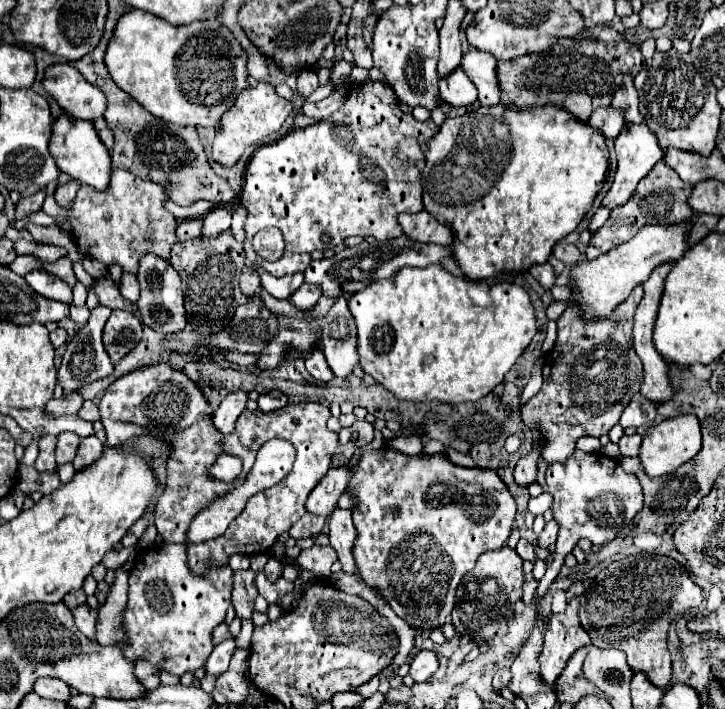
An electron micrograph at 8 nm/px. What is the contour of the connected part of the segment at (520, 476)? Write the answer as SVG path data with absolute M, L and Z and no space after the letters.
M539 432L539 440L533 444L531 452L527 456L521 456L515 466L515 482L521 486L527 486L537 480L537 460L543 452L543 434Z

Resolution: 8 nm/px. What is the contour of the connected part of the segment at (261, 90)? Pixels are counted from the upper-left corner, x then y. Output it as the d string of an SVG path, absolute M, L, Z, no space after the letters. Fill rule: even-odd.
M261 80L253 88L245 88L245 92L237 96L237 104L233 104L233 108L229 108L229 112L225 112L221 120L221 130L213 142L215 162L223 166L233 166L249 146L263 140L265 136L275 134L281 128L281 124L291 116L291 112L293 112L293 102L281 98L271 82Z

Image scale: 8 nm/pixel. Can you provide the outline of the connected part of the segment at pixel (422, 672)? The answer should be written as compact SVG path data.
M421 650L413 660L411 660L411 666L409 666L409 676L415 680L415 682L423 682L427 678L433 676L433 672L437 670L437 656L435 652L431 650Z

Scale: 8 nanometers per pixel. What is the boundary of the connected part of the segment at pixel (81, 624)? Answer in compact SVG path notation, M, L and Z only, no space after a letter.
M81 604L77 608L73 608L73 618L75 618L75 626L91 640L95 640L95 632L97 632L97 616L99 612L87 604Z

